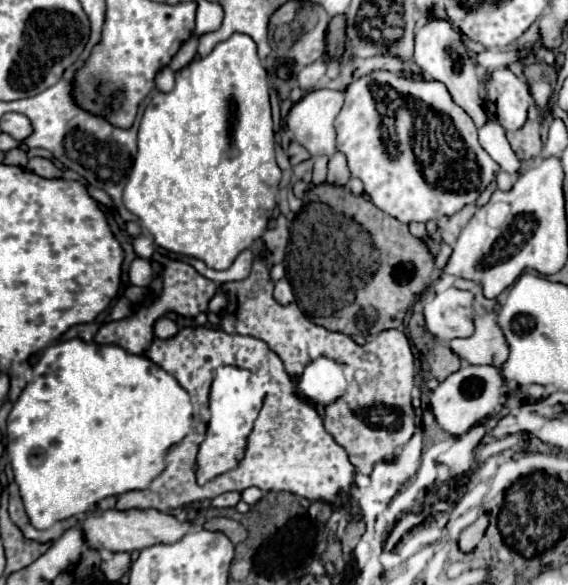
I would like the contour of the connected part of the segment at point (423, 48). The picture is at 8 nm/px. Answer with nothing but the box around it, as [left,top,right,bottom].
[413,19,491,129]

